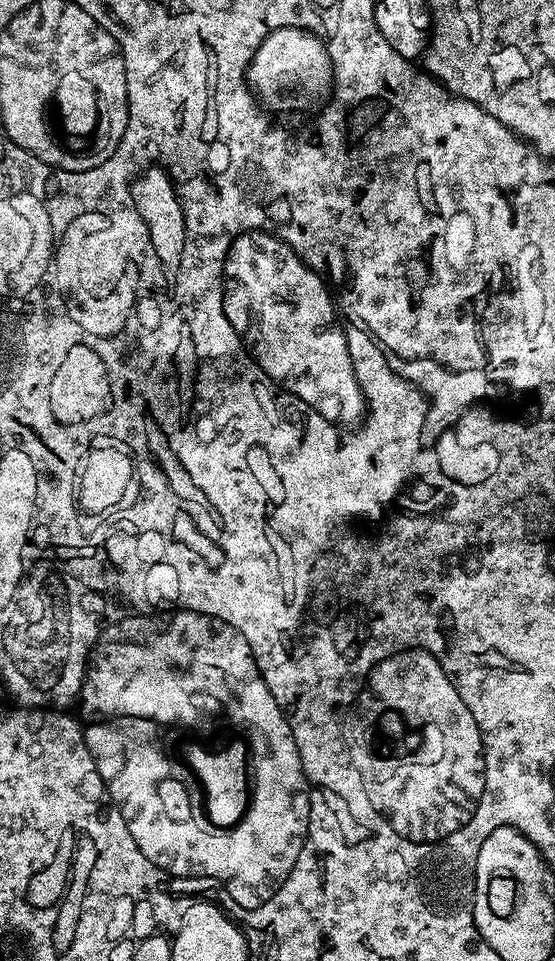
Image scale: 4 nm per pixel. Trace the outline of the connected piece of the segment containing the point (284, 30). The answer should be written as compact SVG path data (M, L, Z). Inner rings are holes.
M287 20L280 25L270 25L265 29L265 39L254 45L255 54L245 69L247 90L256 98L255 105L273 120L273 123L294 129L297 135L318 134L318 123L327 113L337 85L333 72L334 61L330 59L331 47L327 45L323 33L317 32L303 22Z

